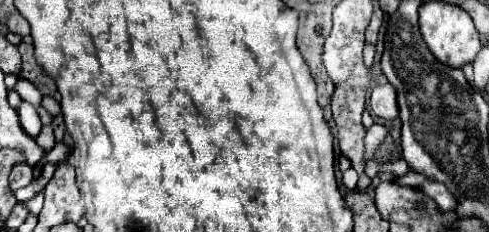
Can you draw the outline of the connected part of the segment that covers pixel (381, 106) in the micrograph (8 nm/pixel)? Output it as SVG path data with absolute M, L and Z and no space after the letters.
M391 83L377 85L369 97L371 113L383 119L395 119L399 115L399 105L395 101L395 87Z

